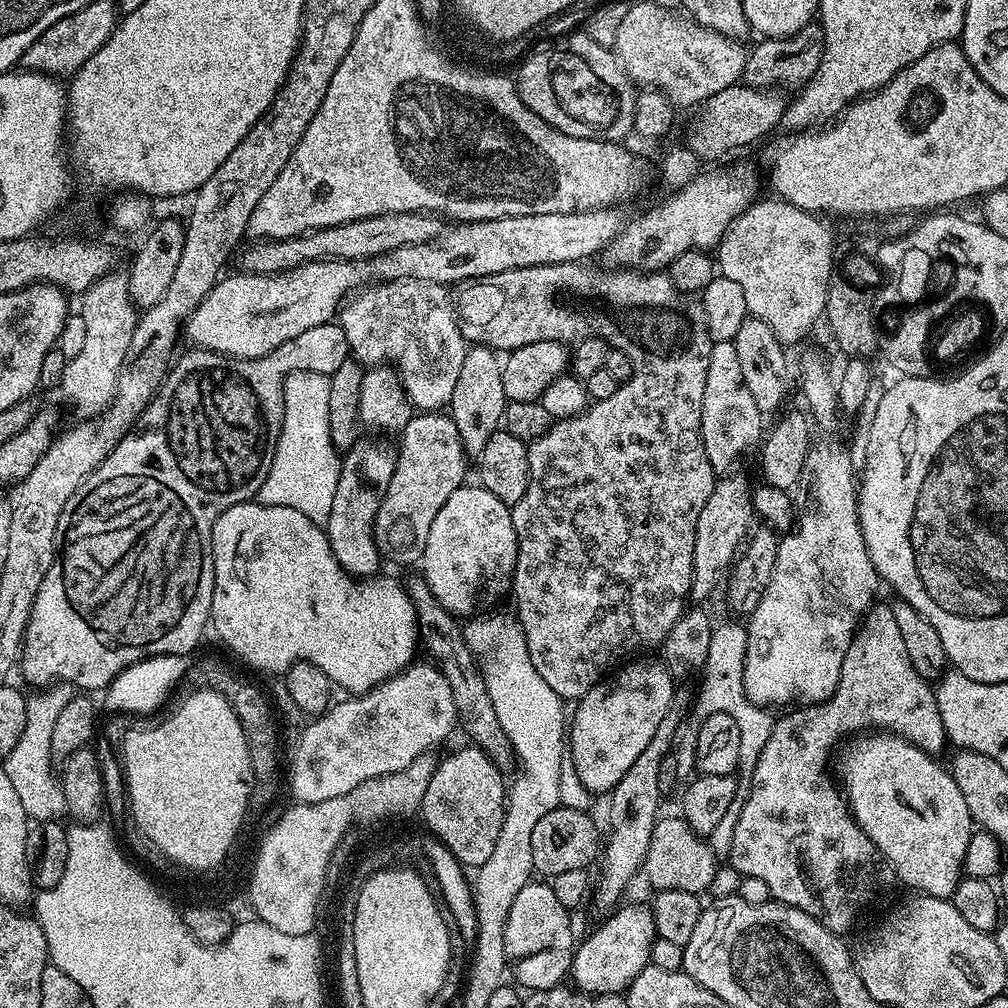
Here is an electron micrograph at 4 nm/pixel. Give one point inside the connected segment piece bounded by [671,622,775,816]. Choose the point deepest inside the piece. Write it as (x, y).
(722, 691)

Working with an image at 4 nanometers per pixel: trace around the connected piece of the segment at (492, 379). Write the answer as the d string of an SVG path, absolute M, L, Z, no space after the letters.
M472 346L465 351L462 374L458 374L458 386L454 386L450 415L454 426L458 426L464 454L469 458L479 458L486 442L490 442L492 435L501 427L506 405L501 363L501 357L491 348Z

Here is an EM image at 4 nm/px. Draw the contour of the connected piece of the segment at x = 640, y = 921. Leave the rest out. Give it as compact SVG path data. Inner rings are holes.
M627 904L617 907L597 932L590 933L581 944L579 941L575 945L570 980L581 993L590 996L623 993L632 979L648 967L652 958L652 943L658 938L652 910L645 905L643 908L640 904Z

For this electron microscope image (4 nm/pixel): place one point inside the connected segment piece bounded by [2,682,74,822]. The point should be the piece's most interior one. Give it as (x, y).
(29, 765)

